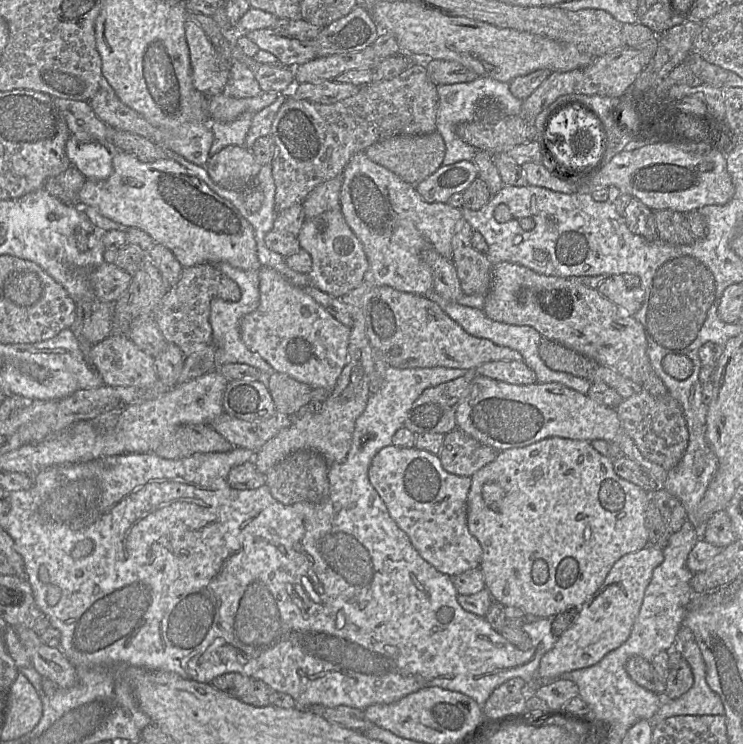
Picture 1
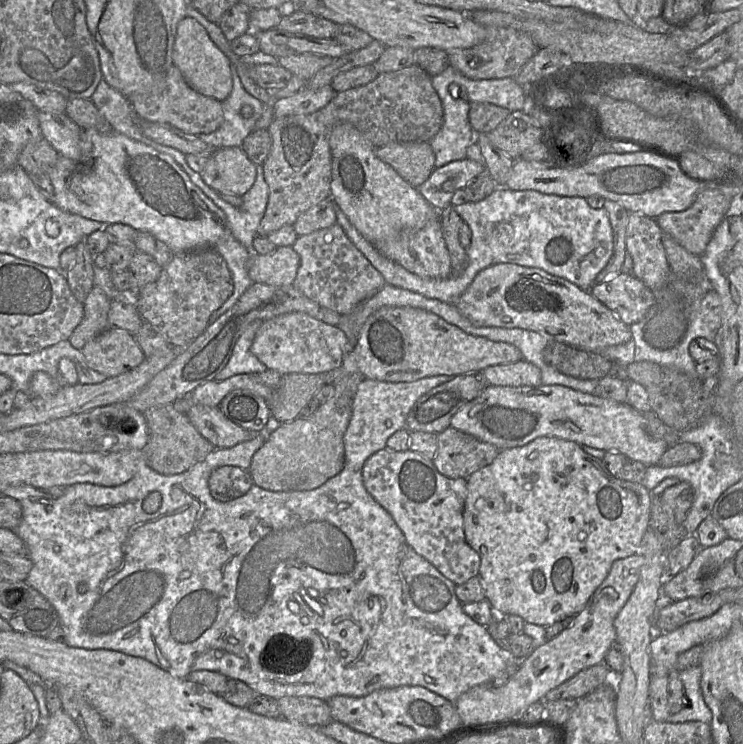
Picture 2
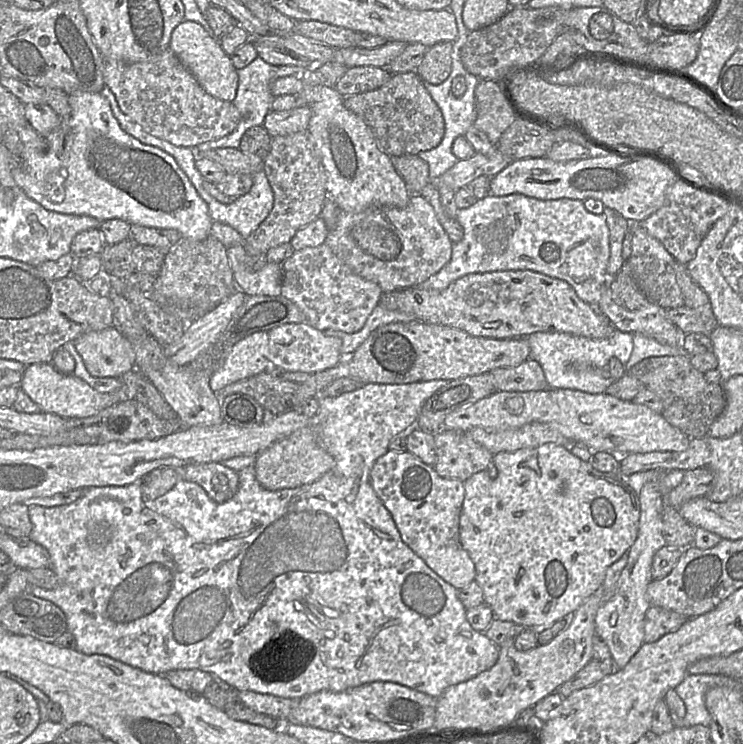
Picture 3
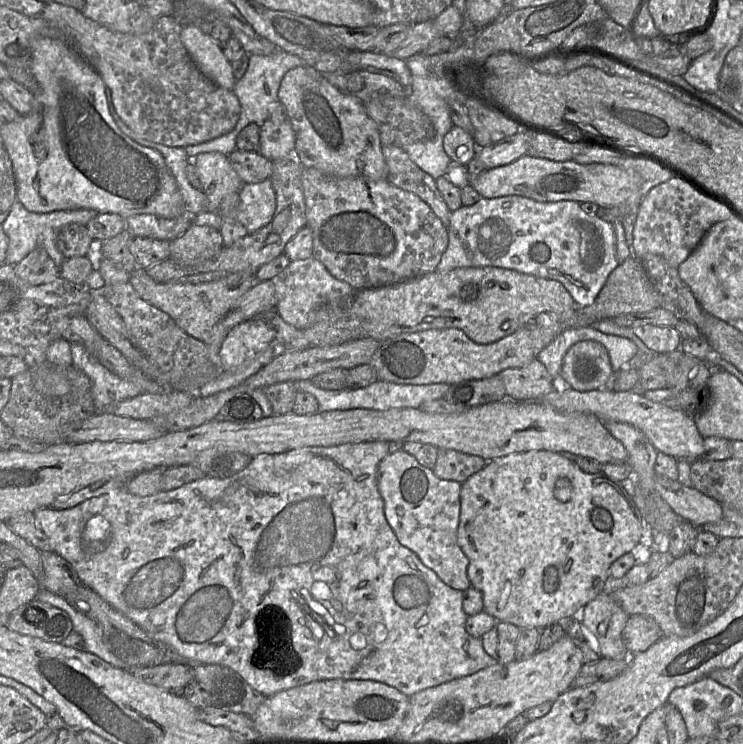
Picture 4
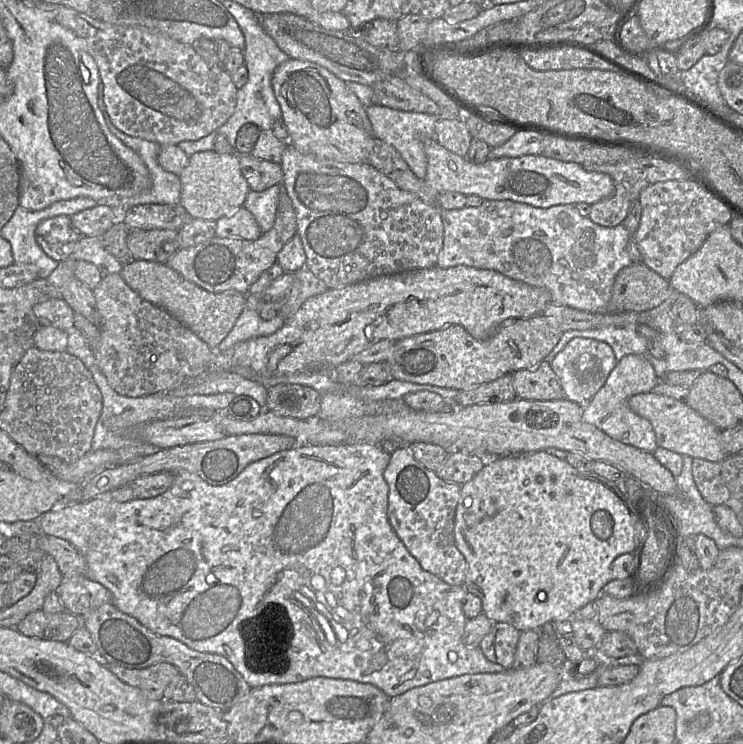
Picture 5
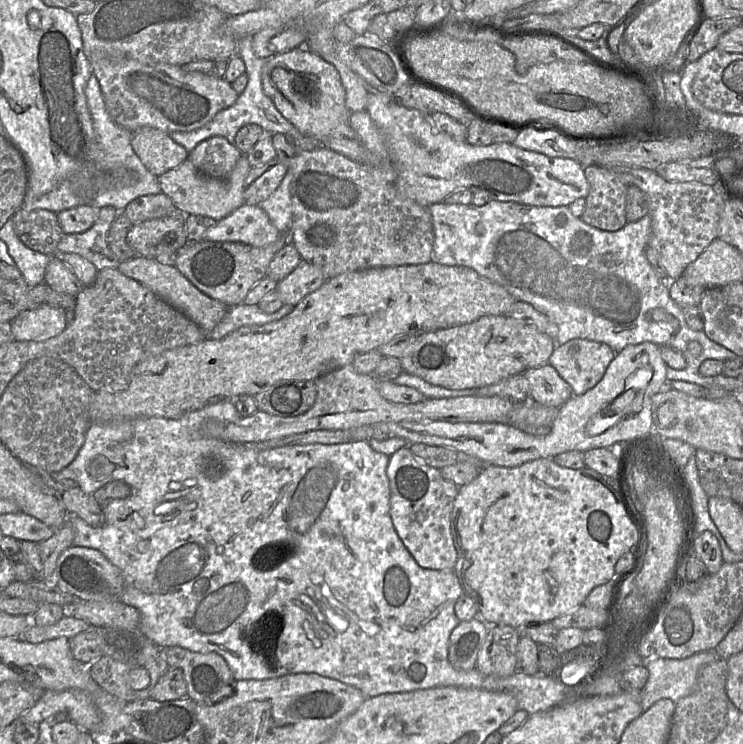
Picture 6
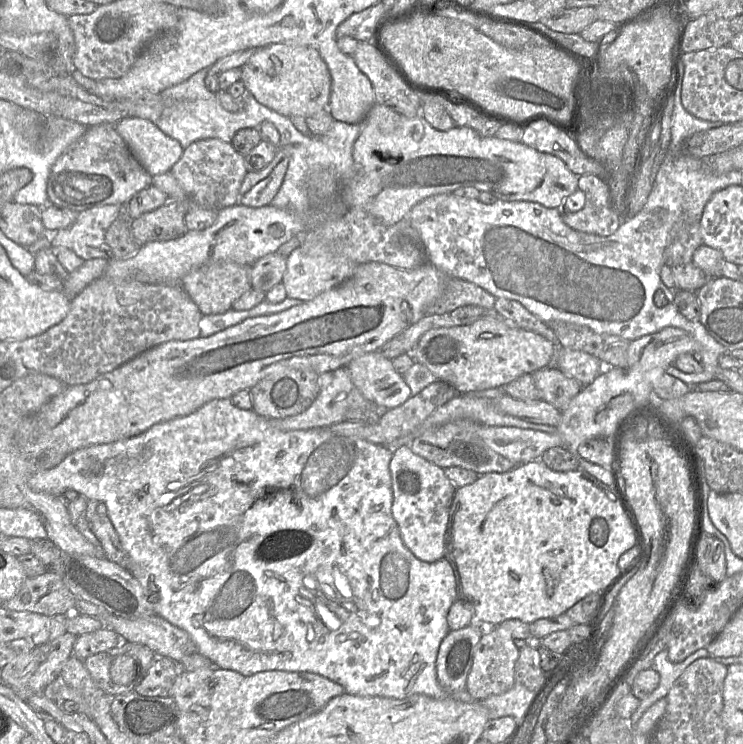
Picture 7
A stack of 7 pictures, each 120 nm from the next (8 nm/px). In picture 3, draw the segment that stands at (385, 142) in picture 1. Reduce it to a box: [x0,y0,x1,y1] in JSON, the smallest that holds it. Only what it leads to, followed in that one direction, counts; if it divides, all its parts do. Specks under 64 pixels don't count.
[391,154,431,194]

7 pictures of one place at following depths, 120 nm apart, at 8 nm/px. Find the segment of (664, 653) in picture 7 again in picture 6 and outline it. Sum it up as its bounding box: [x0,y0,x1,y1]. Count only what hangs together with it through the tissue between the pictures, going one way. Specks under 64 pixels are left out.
[638,650,720,712]

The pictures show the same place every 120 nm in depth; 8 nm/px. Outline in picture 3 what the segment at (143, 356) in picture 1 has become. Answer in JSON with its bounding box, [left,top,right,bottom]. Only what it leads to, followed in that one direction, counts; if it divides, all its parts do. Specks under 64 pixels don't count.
[73,327,135,377]

